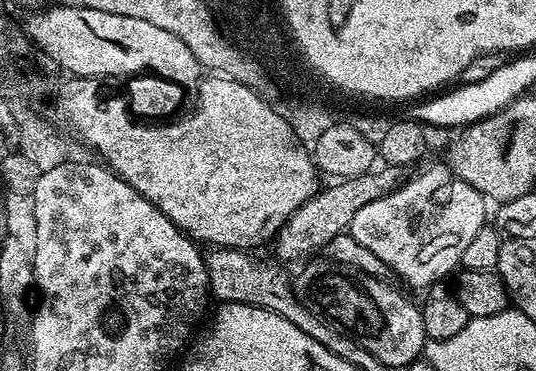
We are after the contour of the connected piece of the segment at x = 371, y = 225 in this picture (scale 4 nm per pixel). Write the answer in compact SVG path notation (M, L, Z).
M445 164L429 166L418 178L412 178L387 196L363 204L355 212L348 233L363 248L375 252L394 275L413 286L428 288L460 267L467 244L479 228L487 225L487 200L471 184L454 176Z

